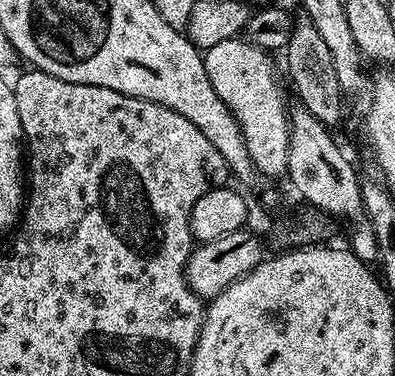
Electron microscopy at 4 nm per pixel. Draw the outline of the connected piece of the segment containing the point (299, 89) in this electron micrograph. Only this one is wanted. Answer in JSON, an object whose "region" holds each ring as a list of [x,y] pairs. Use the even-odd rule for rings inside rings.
{"region":[[[307,19],[297,20],[292,26],[292,34],[288,40],[282,56],[288,64],[288,77],[292,80],[292,89],[303,108],[314,115],[322,124],[336,127],[340,121],[340,100],[342,94],[338,75],[334,71],[334,59],[330,56],[330,50],[326,43],[322,43],[322,35],[318,35],[318,27]]]}

